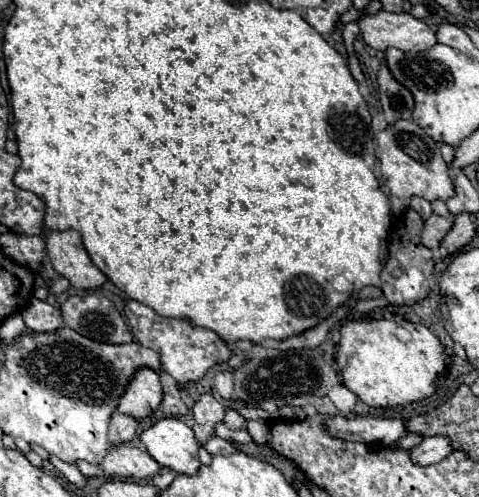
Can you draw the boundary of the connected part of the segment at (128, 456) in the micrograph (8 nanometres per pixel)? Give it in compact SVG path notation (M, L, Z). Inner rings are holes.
M131 443L113 445L107 451L101 465L77 461L77 467L85 477L135 477L135 479L157 475L161 469L159 463L147 451Z

